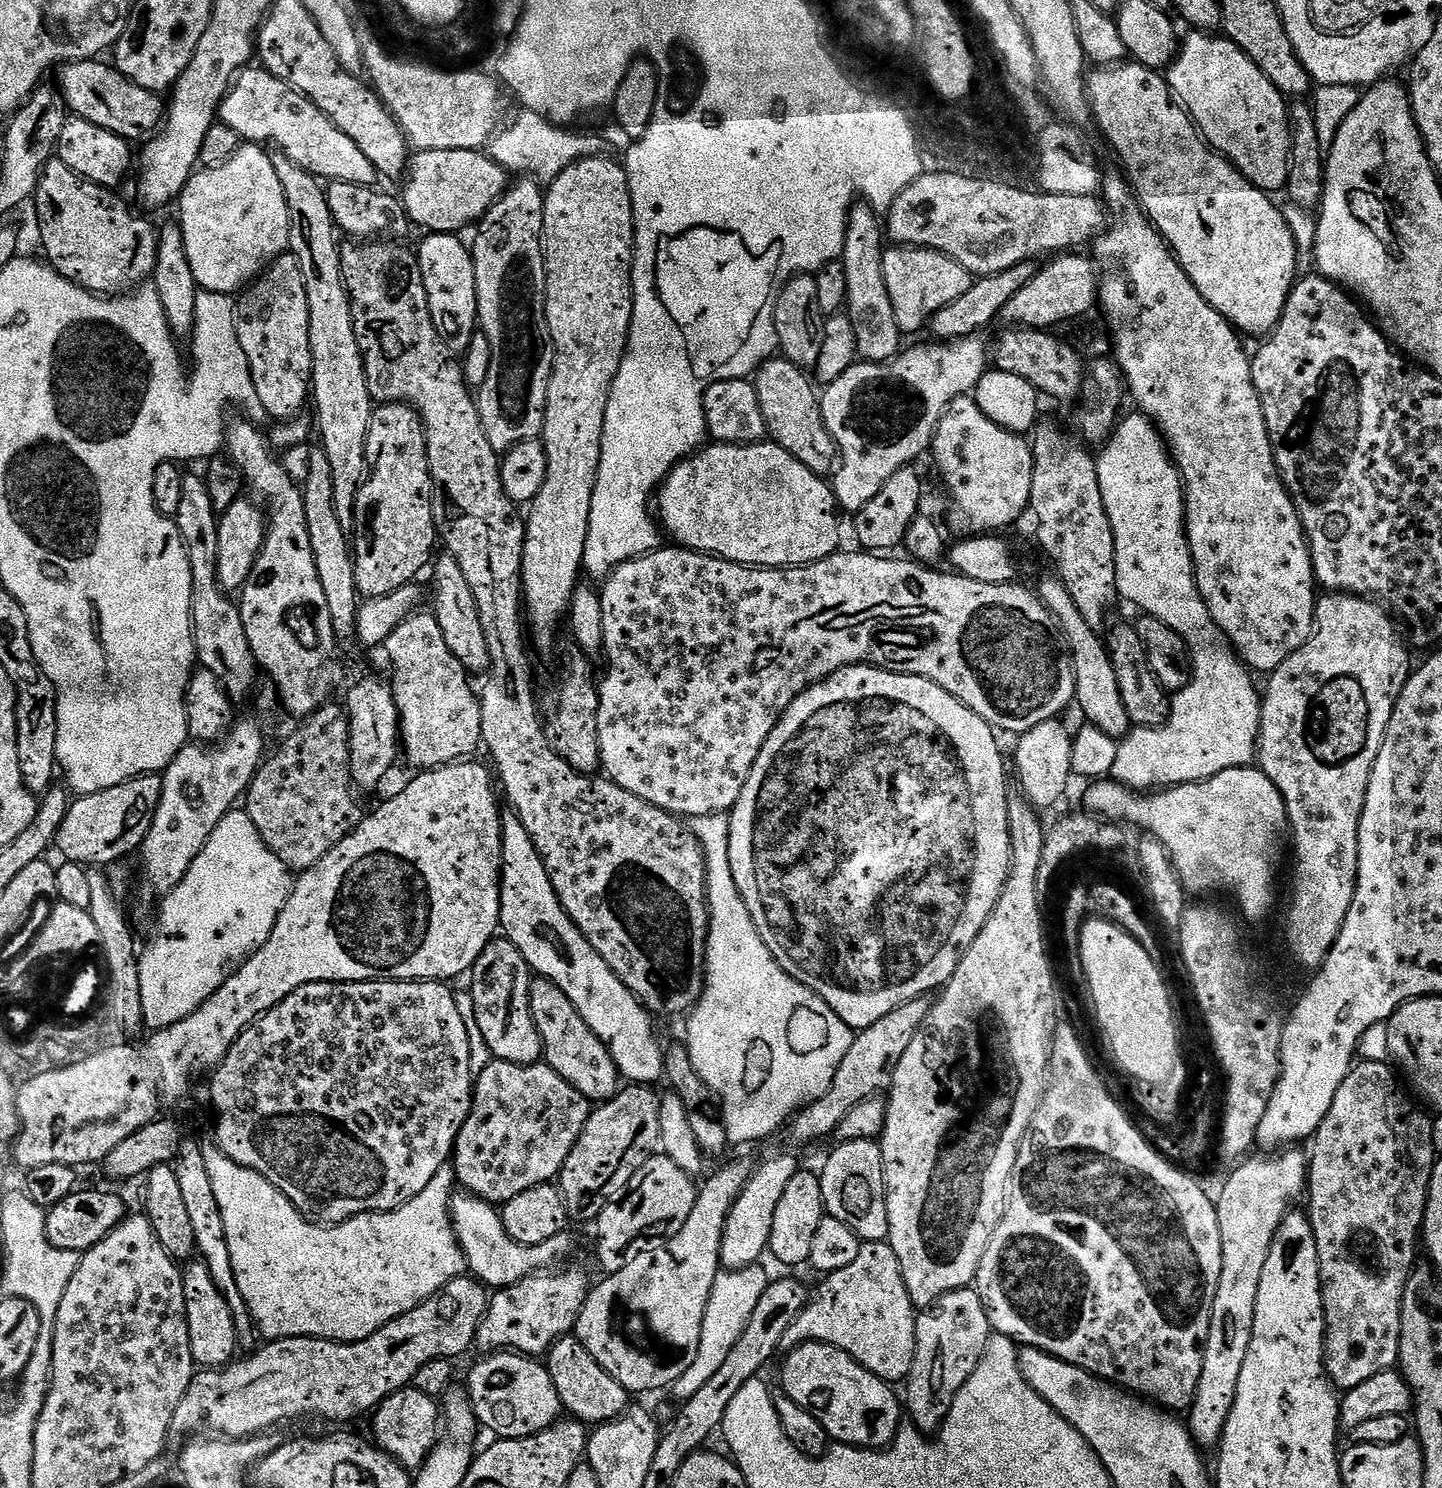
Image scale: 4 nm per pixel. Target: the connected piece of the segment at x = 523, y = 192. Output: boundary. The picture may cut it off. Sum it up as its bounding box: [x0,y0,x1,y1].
[470,178,552,454]

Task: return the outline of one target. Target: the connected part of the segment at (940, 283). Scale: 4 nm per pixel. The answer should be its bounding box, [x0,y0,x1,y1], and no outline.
[882,247,974,334]

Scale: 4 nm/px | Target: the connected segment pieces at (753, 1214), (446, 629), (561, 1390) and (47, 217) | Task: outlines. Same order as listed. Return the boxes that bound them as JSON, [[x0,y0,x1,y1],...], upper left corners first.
[[720,1156,798,1269],[430,554,490,674],[546,1334,630,1426],[33,157,158,298]]

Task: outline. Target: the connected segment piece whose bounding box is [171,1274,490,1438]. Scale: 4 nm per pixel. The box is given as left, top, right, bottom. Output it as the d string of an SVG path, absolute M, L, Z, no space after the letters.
M465 1274L442 1286L442 1290L426 1298L426 1302L414 1306L414 1310L386 1322L386 1326L370 1334L370 1338L362 1338L353 1344L339 1344L337 1340L322 1340L318 1336L287 1336L261 1343L248 1354L253 1356L245 1360L240 1358L222 1368L200 1370L193 1375L186 1394L182 1394L178 1408L174 1410L171 1435L188 1436L198 1431L204 1420L216 1431L213 1433L228 1438L251 1438L267 1433L272 1430L268 1428L275 1424L284 1424L299 1416L321 1416L324 1420L367 1417L387 1396L409 1387L426 1362L457 1358L468 1347L471 1349L476 1342L478 1326L488 1309L489 1299L489 1289Z

